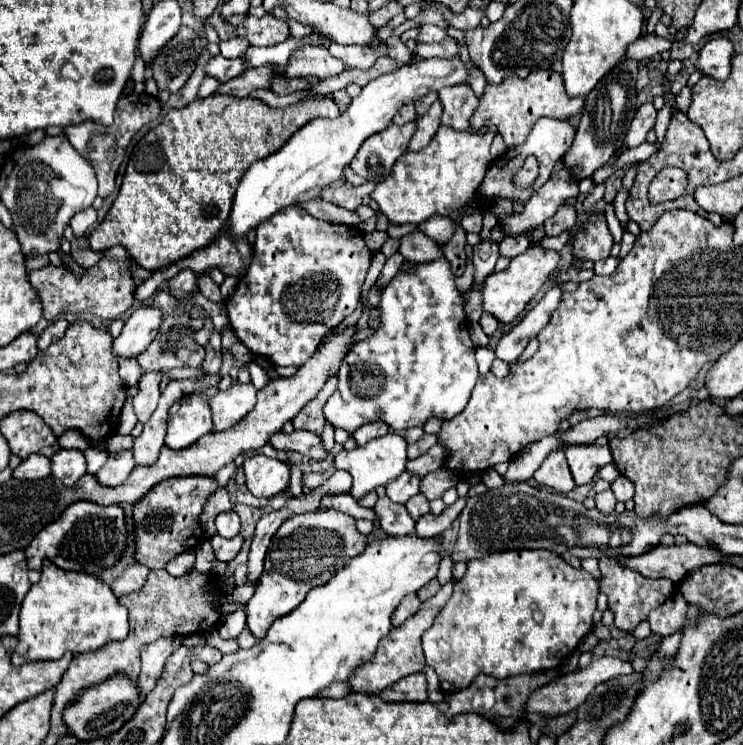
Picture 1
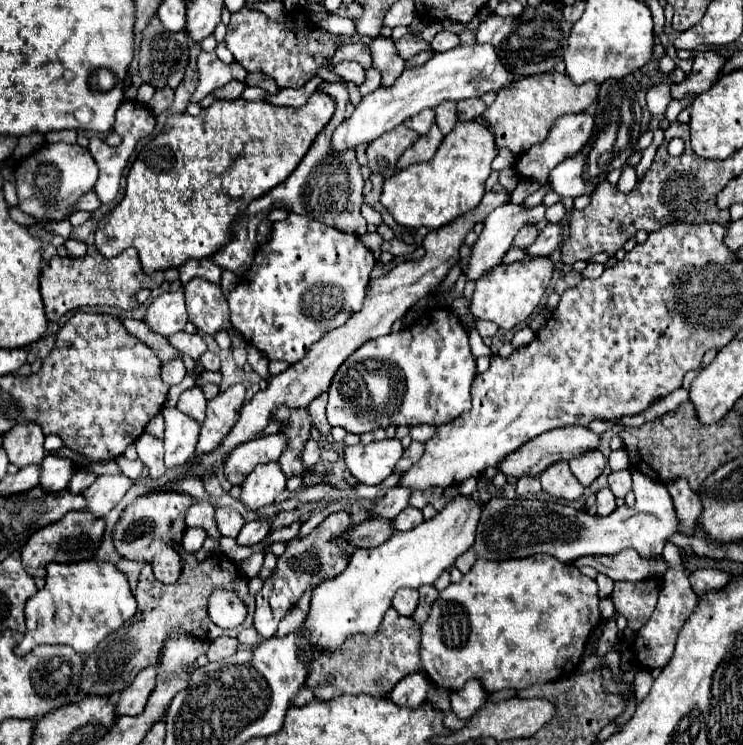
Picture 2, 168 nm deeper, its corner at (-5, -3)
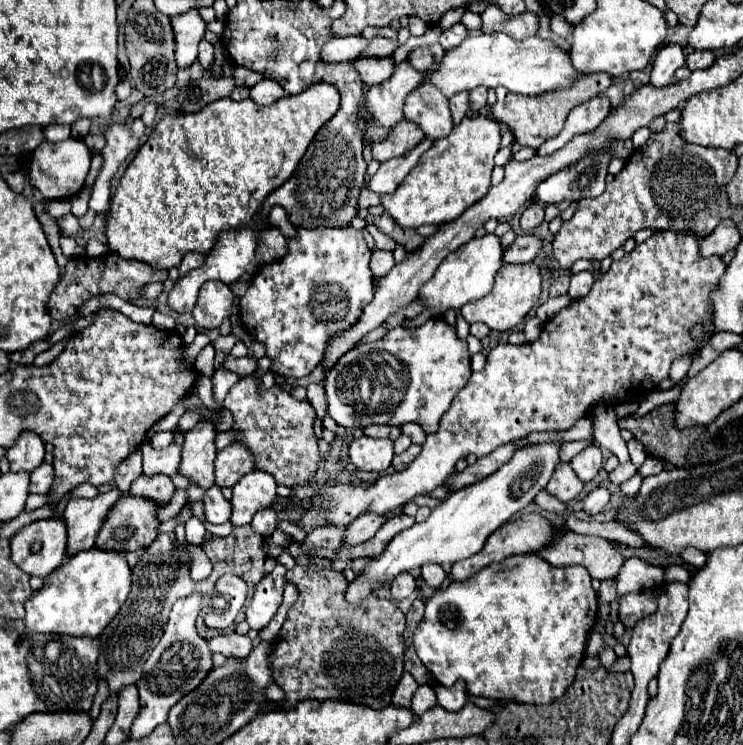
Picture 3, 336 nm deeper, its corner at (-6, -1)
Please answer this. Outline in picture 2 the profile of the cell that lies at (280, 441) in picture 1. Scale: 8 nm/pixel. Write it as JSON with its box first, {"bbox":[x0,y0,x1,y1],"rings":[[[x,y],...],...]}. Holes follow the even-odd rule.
{"bbox":[223,433,287,485],"rings":[[[281,433],[243,443],[235,447],[227,457],[223,465],[225,475],[233,485],[241,485],[243,483],[241,477],[247,477],[259,463],[277,461],[285,449],[287,449],[287,437]]]}

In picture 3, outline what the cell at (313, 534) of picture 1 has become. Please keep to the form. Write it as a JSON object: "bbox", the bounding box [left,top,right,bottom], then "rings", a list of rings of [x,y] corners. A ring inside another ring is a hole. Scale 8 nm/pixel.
{"bbox":[246,565,286,631],"rings":[[[276,565],[272,573],[268,573],[256,587],[250,605],[246,607],[246,621],[250,629],[260,631],[270,623],[270,619],[276,615],[280,603],[282,603],[282,593],[286,587],[286,567]]]}

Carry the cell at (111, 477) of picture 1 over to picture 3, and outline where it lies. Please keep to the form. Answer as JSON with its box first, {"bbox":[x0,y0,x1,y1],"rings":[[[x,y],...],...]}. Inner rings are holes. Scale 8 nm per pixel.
{"bbox":[62,489,120,557],"rings":[[[118,489],[100,493],[96,499],[78,499],[72,497],[62,513],[64,523],[68,525],[68,557],[76,555],[82,549],[92,549],[96,535],[112,509],[120,499]]]}

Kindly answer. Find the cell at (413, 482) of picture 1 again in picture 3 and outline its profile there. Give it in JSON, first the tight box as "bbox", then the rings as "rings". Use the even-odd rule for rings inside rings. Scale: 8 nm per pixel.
{"bbox":[342,513,392,547],"rings":[[[364,513],[360,515],[356,521],[352,521],[352,525],[348,525],[346,533],[344,533],[344,545],[342,547],[352,547],[352,545],[360,545],[364,541],[368,541],[372,535],[376,535],[376,531],[380,529],[380,525],[392,517],[390,515],[374,515],[374,513]]]}

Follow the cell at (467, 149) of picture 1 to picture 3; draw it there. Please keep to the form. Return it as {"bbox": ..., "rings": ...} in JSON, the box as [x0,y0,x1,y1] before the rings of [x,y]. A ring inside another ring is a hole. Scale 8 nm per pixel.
{"bbox":[380,115,500,229],"rings":[[[484,115],[464,117],[462,123],[456,125],[448,137],[436,139],[432,143],[432,147],[420,157],[418,165],[408,173],[408,177],[400,183],[400,187],[394,193],[382,195],[380,205],[386,209],[386,213],[392,215],[392,219],[400,227],[416,229],[420,225],[442,225],[454,221],[456,217],[460,217],[460,213],[464,213],[470,205],[474,205],[488,193],[490,175],[494,169],[494,155],[498,149],[500,149],[500,123],[496,119]]]}

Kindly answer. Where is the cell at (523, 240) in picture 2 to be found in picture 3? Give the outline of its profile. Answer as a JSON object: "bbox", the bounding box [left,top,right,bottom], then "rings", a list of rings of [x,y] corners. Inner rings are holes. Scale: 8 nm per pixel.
{"bbox":[520,201,544,233],"rings":[[[538,201],[530,203],[530,205],[524,209],[524,213],[520,215],[520,227],[522,227],[524,233],[534,231],[542,221],[544,221],[544,207],[538,205]]]}

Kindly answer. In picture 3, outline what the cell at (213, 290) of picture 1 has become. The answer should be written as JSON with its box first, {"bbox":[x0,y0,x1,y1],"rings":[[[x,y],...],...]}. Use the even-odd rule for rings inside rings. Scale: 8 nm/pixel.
{"bbox":[178,253,204,277],"rings":[[[188,253],[188,255],[182,259],[180,267],[178,267],[180,277],[182,277],[182,275],[186,275],[188,271],[192,271],[192,269],[200,267],[202,263],[204,263],[204,255],[202,255],[202,253]]]}

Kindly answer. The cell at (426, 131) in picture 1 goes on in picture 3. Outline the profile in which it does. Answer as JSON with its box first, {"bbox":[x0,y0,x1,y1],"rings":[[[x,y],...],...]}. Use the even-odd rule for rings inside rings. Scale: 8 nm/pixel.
{"bbox":[368,139,432,193],"rings":[[[424,139],[420,145],[416,145],[412,151],[408,151],[406,155],[402,157],[396,157],[392,161],[386,161],[380,165],[380,169],[376,171],[376,175],[368,181],[368,189],[374,191],[374,193],[392,193],[402,181],[404,177],[414,169],[414,165],[418,163],[420,155],[432,145],[430,139]]]}

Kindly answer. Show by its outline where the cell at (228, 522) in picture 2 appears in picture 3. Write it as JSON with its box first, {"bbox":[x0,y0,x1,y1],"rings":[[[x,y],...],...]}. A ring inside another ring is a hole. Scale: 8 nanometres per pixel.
{"bbox":[202,485,232,523],"rings":[[[216,485],[204,493],[202,503],[204,503],[204,515],[208,523],[226,523],[232,515],[230,501],[224,499],[224,495],[220,493],[220,487]]]}

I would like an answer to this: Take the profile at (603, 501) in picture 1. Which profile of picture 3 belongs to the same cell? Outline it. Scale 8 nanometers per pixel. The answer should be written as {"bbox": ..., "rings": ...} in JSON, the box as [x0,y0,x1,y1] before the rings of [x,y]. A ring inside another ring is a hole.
{"bbox":[582,487,610,515],"rings":[[[598,487],[584,497],[584,501],[582,501],[584,509],[582,511],[586,515],[598,515],[606,507],[608,501],[610,501],[610,491],[606,487]]]}

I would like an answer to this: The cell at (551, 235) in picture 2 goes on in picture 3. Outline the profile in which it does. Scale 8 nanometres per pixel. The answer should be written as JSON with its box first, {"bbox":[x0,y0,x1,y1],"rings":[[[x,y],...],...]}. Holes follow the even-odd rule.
{"bbox":[504,235,540,263],"rings":[[[520,235],[510,247],[504,249],[504,263],[530,263],[540,253],[540,239],[532,235]]]}

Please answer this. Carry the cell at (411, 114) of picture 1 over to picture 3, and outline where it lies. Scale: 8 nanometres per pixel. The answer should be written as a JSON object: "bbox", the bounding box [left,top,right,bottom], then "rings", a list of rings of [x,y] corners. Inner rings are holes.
{"bbox":[404,85,454,139],"rings":[[[418,85],[418,87],[406,97],[404,117],[410,119],[410,121],[414,121],[416,125],[420,125],[420,127],[424,129],[424,133],[426,133],[428,139],[446,137],[446,135],[452,131],[452,127],[454,127],[448,99],[440,97],[440,89],[432,89],[432,85]]]}

